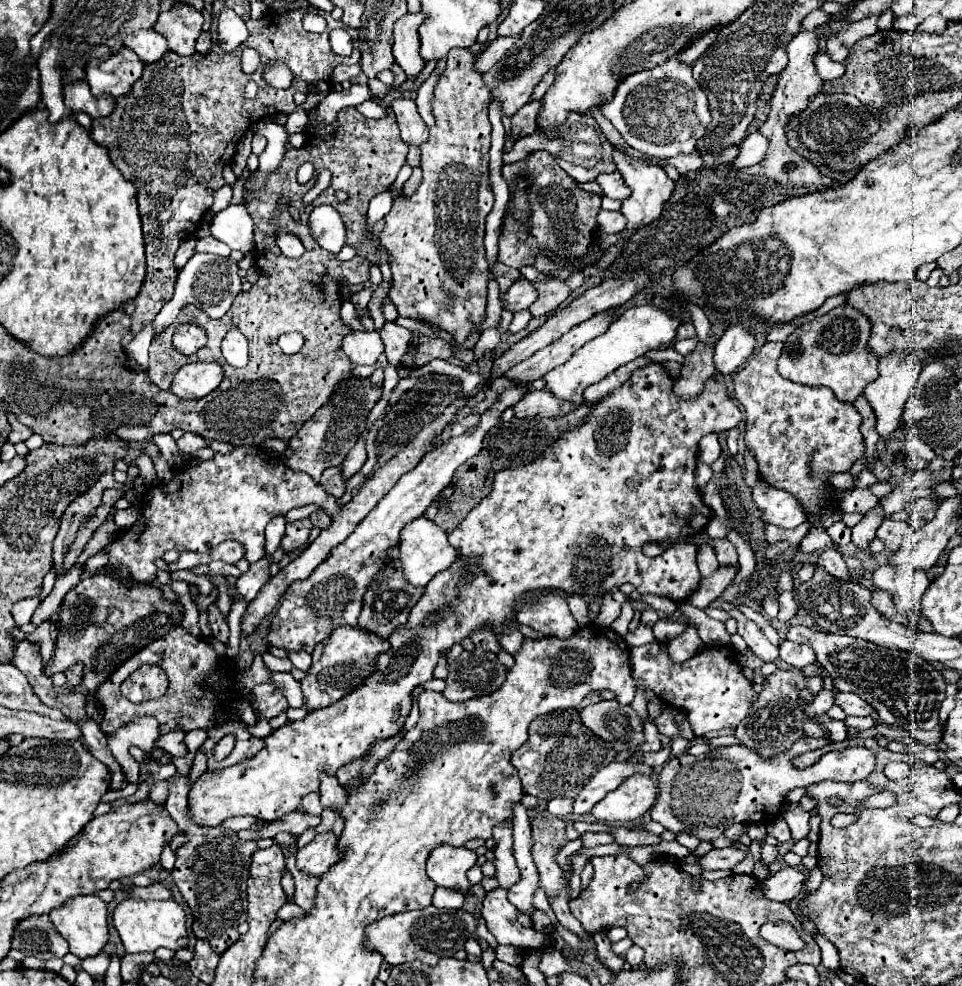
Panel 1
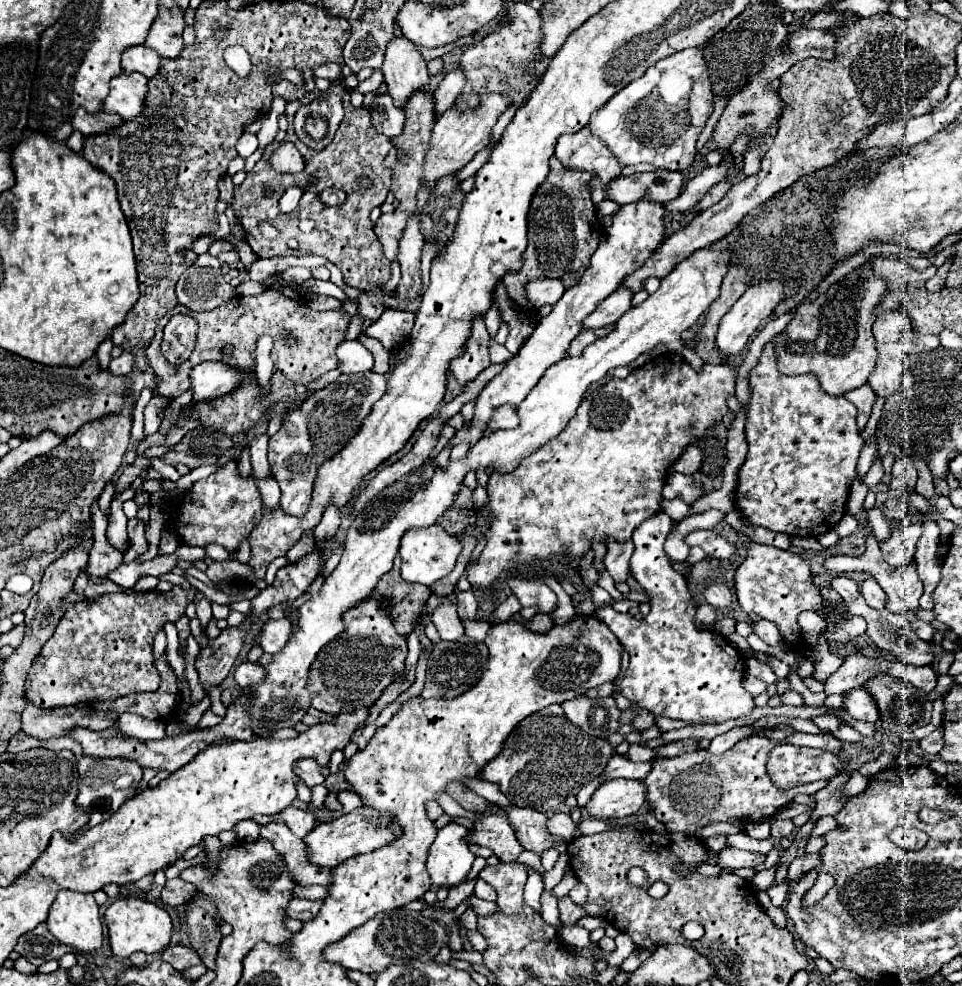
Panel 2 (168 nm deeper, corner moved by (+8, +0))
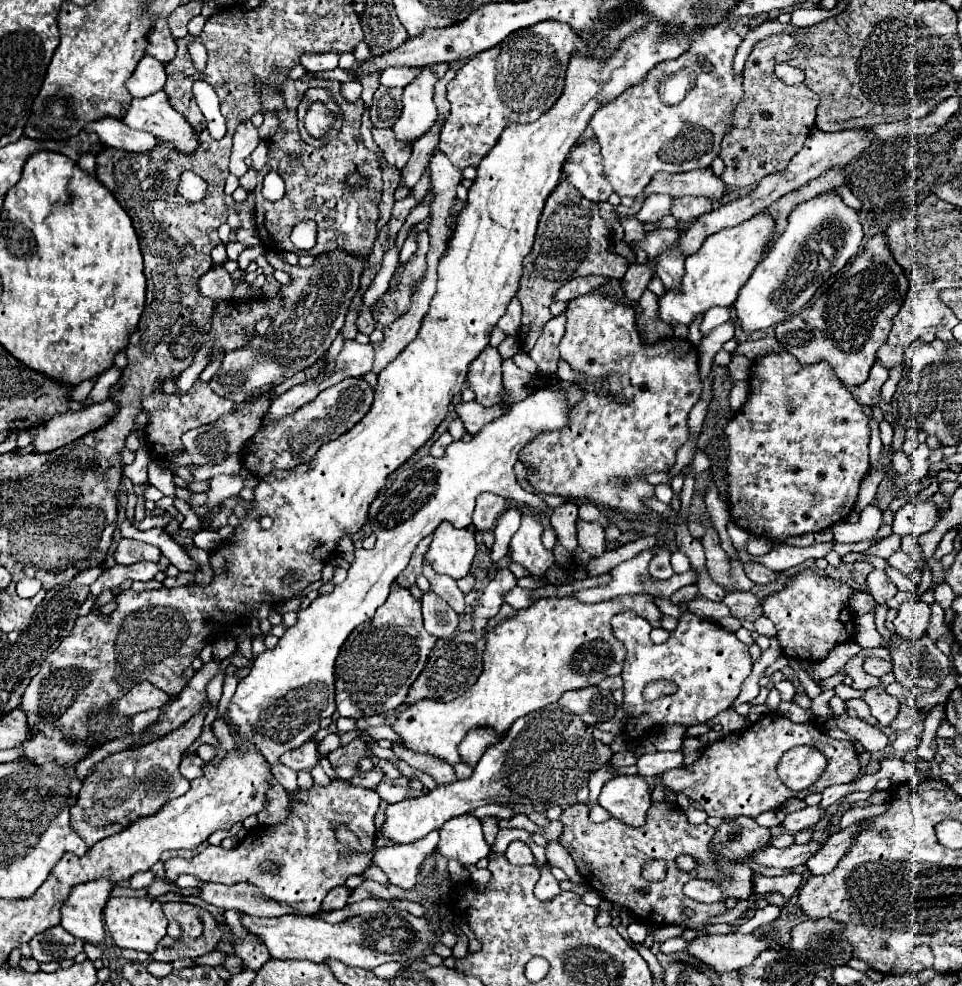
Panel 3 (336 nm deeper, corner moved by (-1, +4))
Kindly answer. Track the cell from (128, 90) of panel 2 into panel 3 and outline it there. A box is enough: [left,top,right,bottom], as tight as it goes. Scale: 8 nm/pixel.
[122,90,198,154]

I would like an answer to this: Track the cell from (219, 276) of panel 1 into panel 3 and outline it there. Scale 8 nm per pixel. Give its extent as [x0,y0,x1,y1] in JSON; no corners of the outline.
[198,264,236,302]

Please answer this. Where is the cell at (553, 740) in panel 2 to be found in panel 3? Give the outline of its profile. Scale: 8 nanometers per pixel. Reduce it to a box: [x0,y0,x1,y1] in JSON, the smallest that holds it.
[378,704,612,844]

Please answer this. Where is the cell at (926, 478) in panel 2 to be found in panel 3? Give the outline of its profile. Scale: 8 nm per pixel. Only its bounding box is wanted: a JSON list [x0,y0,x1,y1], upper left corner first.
[892,498,940,536]

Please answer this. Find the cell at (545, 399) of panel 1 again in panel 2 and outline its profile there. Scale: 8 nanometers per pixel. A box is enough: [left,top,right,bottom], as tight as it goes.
[487,404,519,430]

